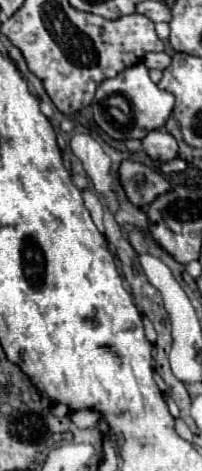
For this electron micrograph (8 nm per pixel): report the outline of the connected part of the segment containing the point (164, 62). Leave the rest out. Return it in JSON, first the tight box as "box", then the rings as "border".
{"box":[143,52,171,70],"border":[[[149,52],[143,58],[143,64],[147,68],[157,68],[157,70],[165,70],[171,64],[171,56],[167,56],[165,52]]]}

